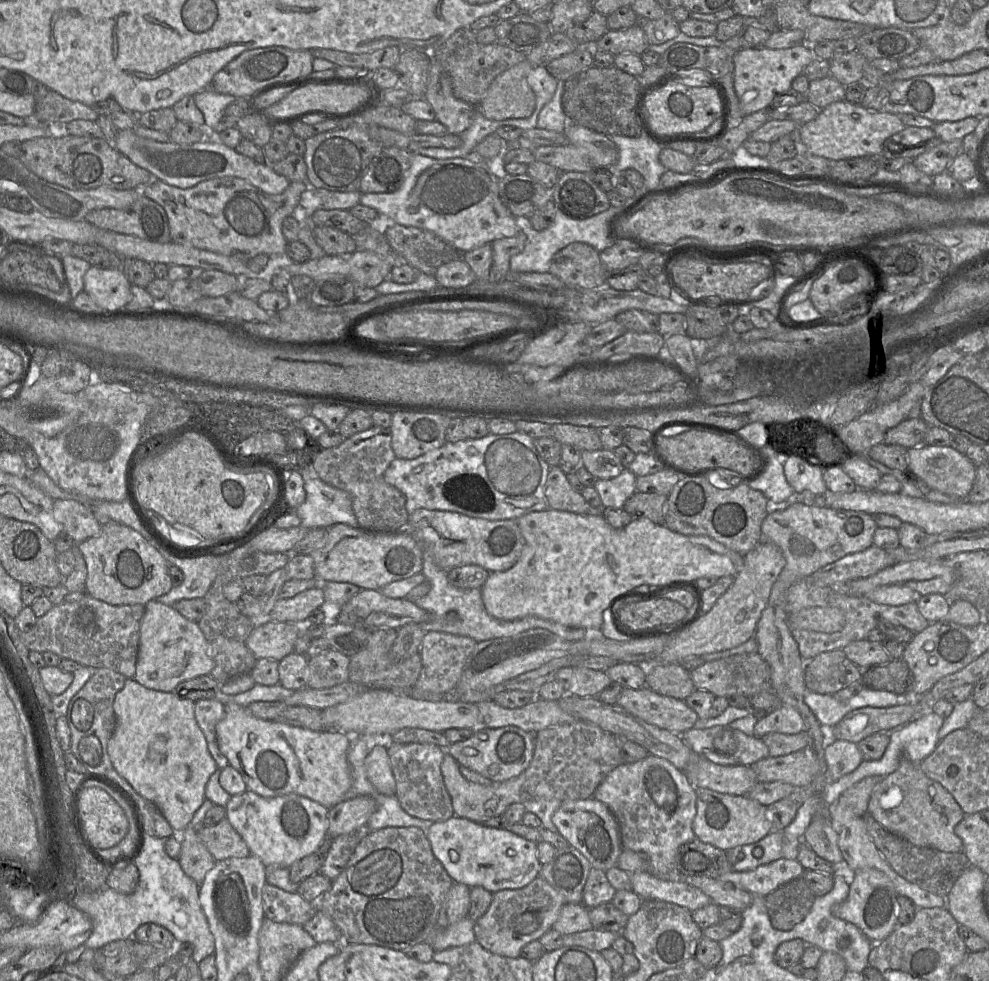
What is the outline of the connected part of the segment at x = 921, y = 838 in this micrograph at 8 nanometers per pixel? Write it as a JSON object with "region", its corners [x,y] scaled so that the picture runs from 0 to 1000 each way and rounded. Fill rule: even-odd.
{"region":[[[913,771],[908,784],[893,792],[883,804],[878,824],[878,829],[894,844],[914,854],[923,861],[944,864],[953,869],[974,867],[974,858],[966,850],[966,842],[976,832],[973,824],[963,809],[949,797],[940,794],[930,783],[929,778],[924,778]]]}

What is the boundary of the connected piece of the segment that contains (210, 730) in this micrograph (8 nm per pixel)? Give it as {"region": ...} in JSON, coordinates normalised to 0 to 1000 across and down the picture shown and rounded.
{"region":[[[202,713],[197,716],[197,733],[209,755],[210,765],[221,784],[232,780],[231,774],[223,768],[218,753],[218,739],[226,731],[226,718],[217,713]]]}

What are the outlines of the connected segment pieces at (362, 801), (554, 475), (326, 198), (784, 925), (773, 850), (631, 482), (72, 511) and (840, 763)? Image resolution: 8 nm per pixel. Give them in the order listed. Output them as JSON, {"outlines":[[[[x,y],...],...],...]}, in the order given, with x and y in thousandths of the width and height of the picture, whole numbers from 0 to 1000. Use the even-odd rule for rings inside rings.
{"outlines":[[[[377,811],[352,813],[332,825],[331,853],[338,855],[370,842],[379,825]]],[[[556,475],[551,494],[551,506],[554,519],[574,521],[586,525],[608,524],[609,518],[599,517],[587,503],[581,501],[565,475]]],[[[313,191],[304,198],[301,215],[309,220],[313,220],[321,214],[354,214],[361,208],[364,208],[365,197],[356,196],[340,196],[327,192]]],[[[810,894],[801,896],[774,913],[780,943],[798,949],[819,930],[825,912]]],[[[782,846],[764,859],[734,866],[734,872],[742,888],[759,888],[766,883],[792,875],[793,858],[792,846]]],[[[632,477],[624,486],[604,488],[604,499],[610,518],[630,518],[633,510],[643,502],[643,484]]],[[[57,509],[54,512],[54,525],[64,535],[64,541],[71,546],[75,556],[99,546],[102,534],[97,530],[91,517],[73,509]]],[[[837,754],[833,765],[837,796],[845,796],[862,787],[874,775],[867,757]]]]}

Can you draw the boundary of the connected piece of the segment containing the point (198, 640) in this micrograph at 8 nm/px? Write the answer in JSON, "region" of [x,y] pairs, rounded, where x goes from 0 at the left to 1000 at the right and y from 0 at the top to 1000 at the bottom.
{"region":[[[158,612],[147,616],[142,633],[142,650],[138,683],[134,692],[160,704],[174,705],[183,695],[203,688],[211,688],[217,679],[213,661],[199,634],[185,629],[173,618]]]}

